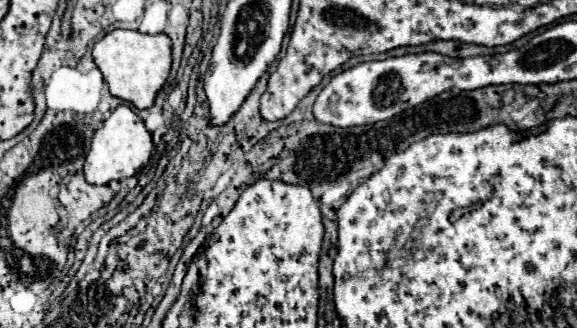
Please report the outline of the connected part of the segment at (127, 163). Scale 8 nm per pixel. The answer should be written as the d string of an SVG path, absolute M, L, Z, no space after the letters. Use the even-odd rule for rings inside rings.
M118 106L112 116L102 124L102 128L96 130L92 138L92 150L86 156L84 174L90 184L108 184L112 180L122 180L128 176L134 176L142 166L148 164L152 154L152 136L146 130L144 122L136 116L136 112L130 106Z

